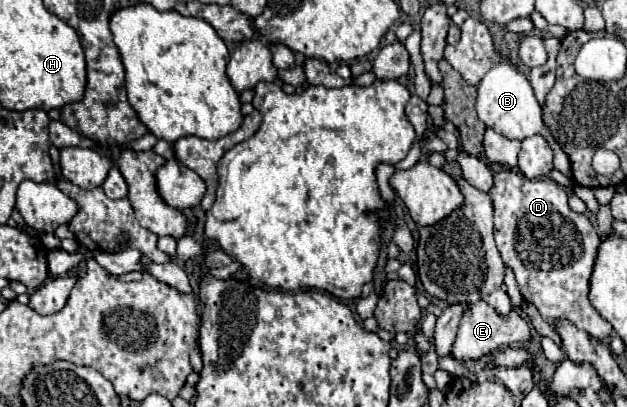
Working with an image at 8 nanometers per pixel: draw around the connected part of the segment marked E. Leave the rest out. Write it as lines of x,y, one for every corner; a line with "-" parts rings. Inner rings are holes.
479,301
463,313
463,321
459,321
457,337
453,343
453,357
459,361
477,361
481,357
487,357
489,353
497,351
501,345
513,345
513,343
525,343
529,339
529,325
523,317
519,317
517,311
511,311
507,319
499,317
485,301

